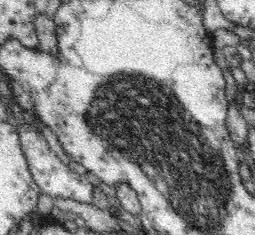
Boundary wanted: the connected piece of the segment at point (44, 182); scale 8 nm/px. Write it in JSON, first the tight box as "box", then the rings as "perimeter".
{"box":[16,117,93,204],"perimeter":[[[26,117],[26,122],[21,126],[16,125],[16,127],[18,127],[19,142],[26,156],[29,170],[41,192],[52,196],[52,198],[62,197],[64,199],[80,201],[82,204],[93,204],[93,183],[90,183],[85,176],[83,177],[71,171],[68,166],[54,154],[54,151],[52,151],[50,145],[48,145],[36,124]]]}

